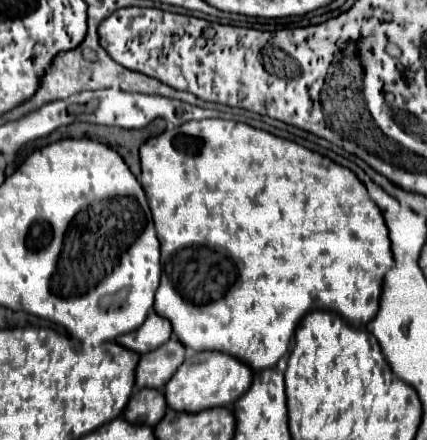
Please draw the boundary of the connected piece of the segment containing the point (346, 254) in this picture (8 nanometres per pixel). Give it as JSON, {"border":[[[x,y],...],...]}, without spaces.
{"border":[[[203,119],[189,121],[173,131],[165,131],[151,137],[141,145],[141,185],[145,189],[151,215],[155,221],[157,237],[161,243],[161,283],[155,293],[155,305],[159,317],[169,319],[173,335],[195,351],[221,351],[237,357],[241,363],[253,371],[263,371],[275,367],[275,363],[287,353],[289,341],[299,325],[301,317],[313,309],[327,309],[341,315],[349,325],[365,325],[379,309],[381,283],[391,267],[391,243],[379,207],[369,199],[365,185],[347,167],[313,153],[293,141],[275,137],[267,131],[253,129],[245,123],[223,121],[223,119]]]}

